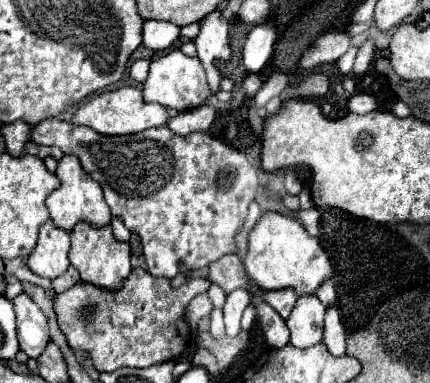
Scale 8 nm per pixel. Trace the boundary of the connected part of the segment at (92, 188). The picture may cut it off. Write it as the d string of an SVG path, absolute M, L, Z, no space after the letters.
M64 155L60 161L58 161L58 169L56 169L56 175L60 179L60 187L56 191L52 191L46 199L46 207L50 211L50 219L66 229L66 231L72 231L72 227L78 223L78 221L88 221L90 225L94 227L102 227L102 225L108 225L110 219L112 219L112 213L108 211L108 205L104 201L104 195L102 195L102 189L100 185L82 169L80 161L76 159L76 155Z

